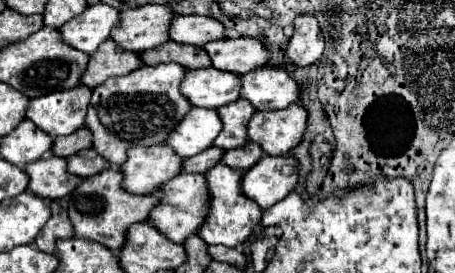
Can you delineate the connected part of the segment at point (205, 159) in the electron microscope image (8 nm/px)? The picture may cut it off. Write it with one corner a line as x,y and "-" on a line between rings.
210,147
206,151
202,151
200,155
194,155
190,159
184,159
184,171
188,173
206,173
210,171
216,163
222,161
224,157
224,149
218,149
218,147

